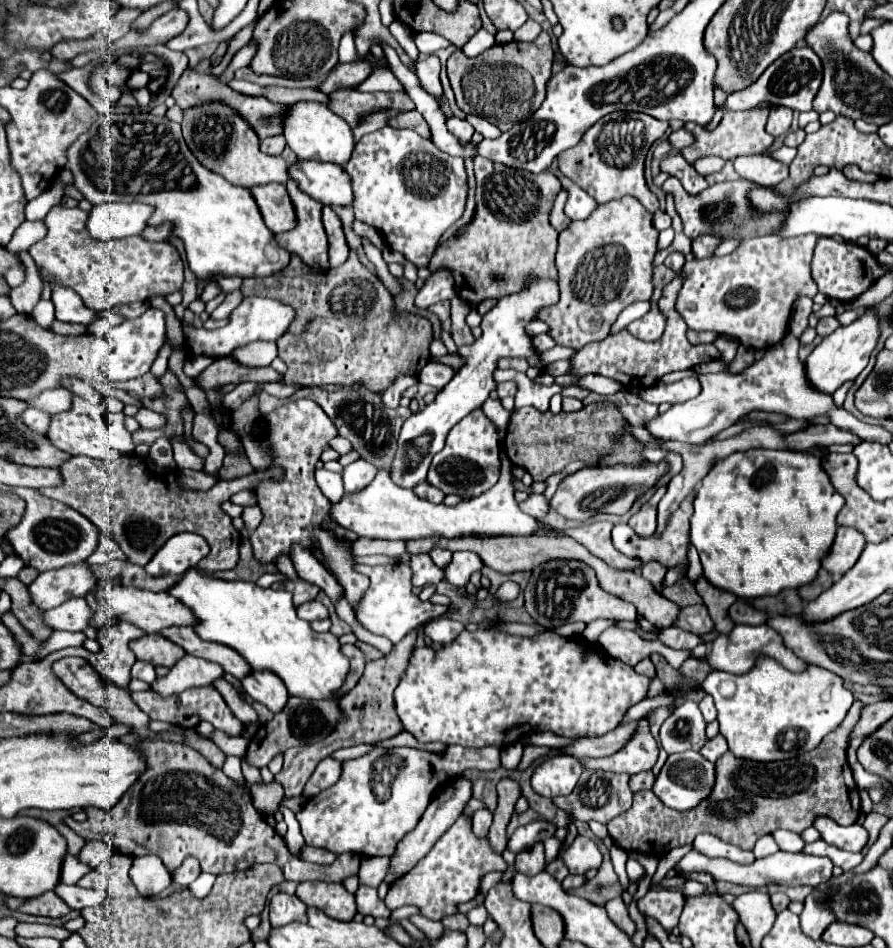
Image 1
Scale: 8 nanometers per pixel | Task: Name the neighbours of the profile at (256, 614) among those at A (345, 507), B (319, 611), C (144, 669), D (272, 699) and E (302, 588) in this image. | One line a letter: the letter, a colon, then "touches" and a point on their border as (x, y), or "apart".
A: apart
B: touches (299, 617)
C: apart
D: touches (276, 675)
E: touches (291, 596)

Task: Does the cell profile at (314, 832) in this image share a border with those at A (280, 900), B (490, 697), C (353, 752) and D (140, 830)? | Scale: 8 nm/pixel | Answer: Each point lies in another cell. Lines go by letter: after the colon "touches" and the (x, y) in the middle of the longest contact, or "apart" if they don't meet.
A: apart
B: touches (473, 747)
C: touches (360, 756)
D: touches (347, 852)

